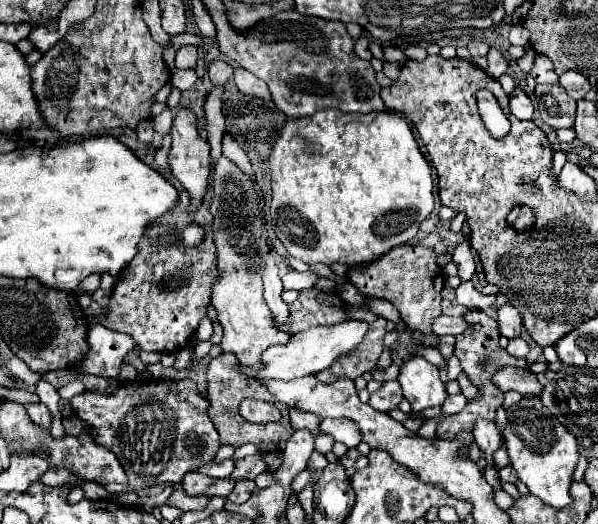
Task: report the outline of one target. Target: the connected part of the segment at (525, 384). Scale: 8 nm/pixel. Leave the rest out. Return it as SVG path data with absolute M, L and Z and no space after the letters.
M505 367L495 377L493 383L501 391L517 391L521 395L541 395L543 385L537 381L537 375L529 369L517 369L517 367Z

